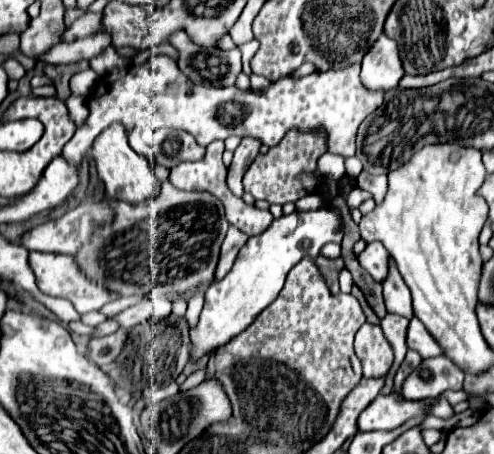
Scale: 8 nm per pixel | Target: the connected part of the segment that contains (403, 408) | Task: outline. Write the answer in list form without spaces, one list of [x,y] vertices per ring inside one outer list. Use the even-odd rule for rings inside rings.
[[[464,390],[460,392],[444,392],[438,398],[426,398],[422,402],[418,400],[406,400],[400,392],[390,392],[390,394],[380,394],[374,404],[370,404],[358,418],[358,428],[362,432],[368,430],[394,430],[398,426],[402,426],[404,422],[412,420],[412,418],[420,418],[420,416],[428,416],[432,404],[436,404],[438,400],[446,398],[450,402],[450,406],[462,402],[468,398],[468,394]]]

